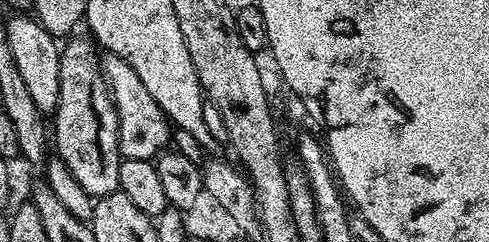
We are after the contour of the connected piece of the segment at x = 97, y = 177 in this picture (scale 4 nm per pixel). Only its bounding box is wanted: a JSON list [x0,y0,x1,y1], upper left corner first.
[54,36,122,200]

